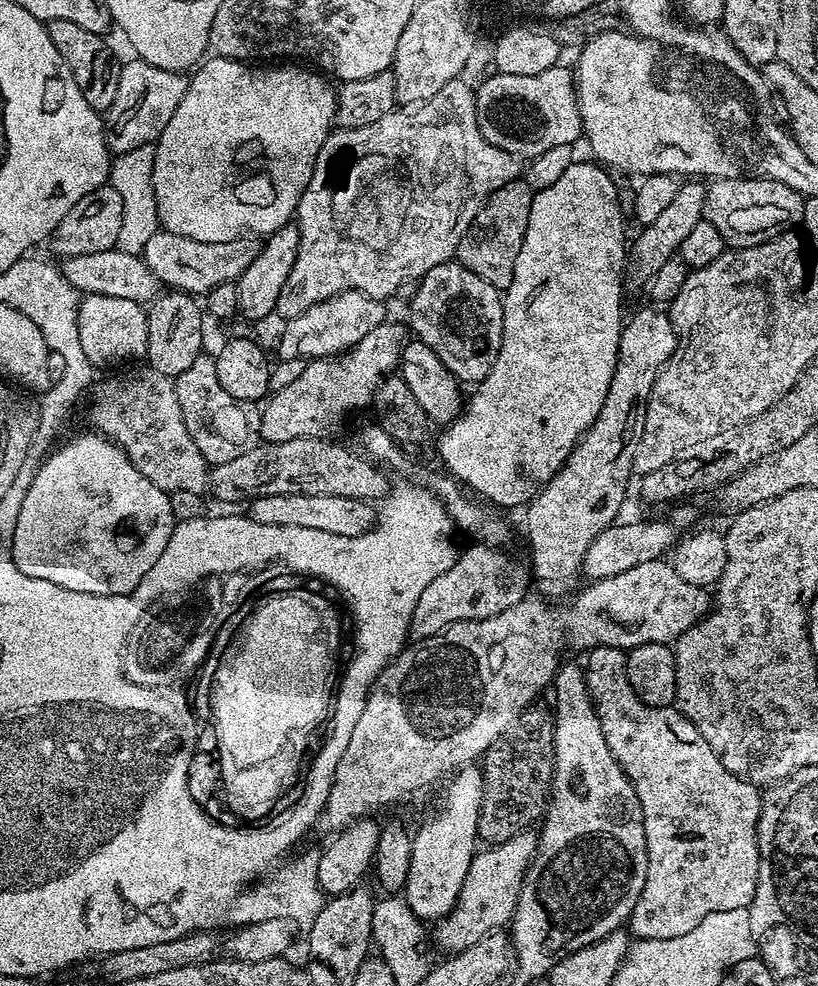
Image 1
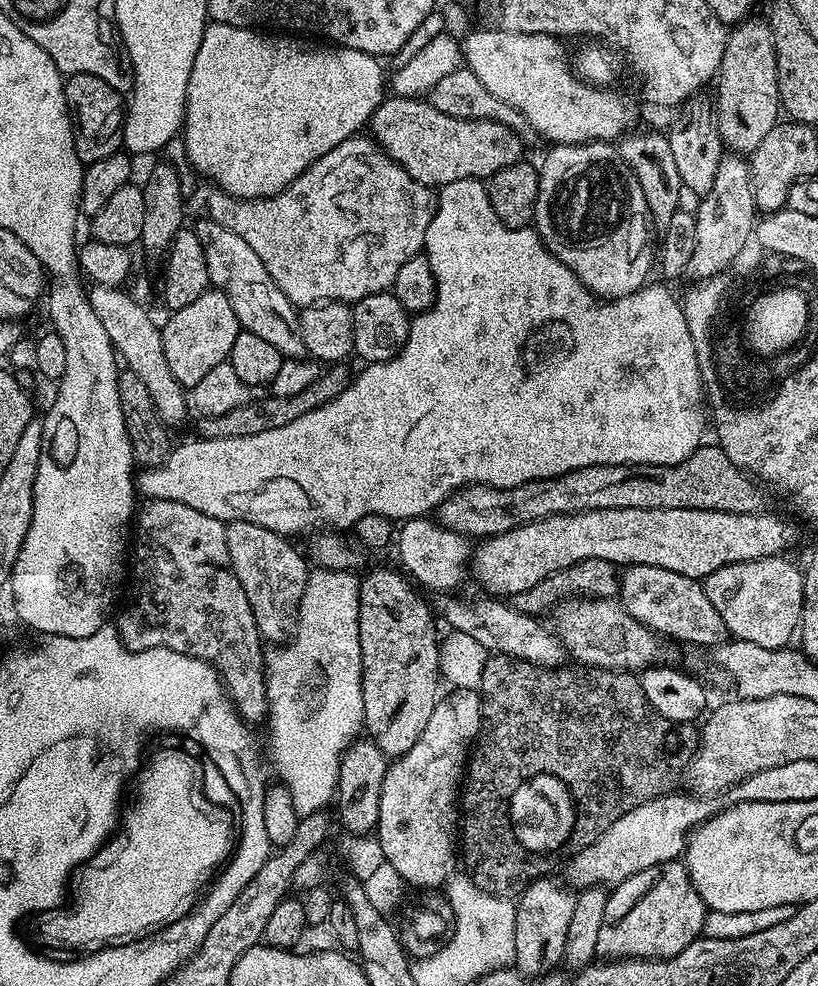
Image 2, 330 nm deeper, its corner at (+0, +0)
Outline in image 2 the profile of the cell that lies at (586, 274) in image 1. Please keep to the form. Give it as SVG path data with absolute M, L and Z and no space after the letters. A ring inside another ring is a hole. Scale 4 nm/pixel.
M593 142L590 144L557 144L549 147L548 157L544 161L539 161L538 171L538 198L536 199L536 215L534 217L534 227L536 233L542 238L542 242L551 250L560 261L572 271L576 277L583 282L595 296L605 300L617 300L623 296L629 296L640 291L649 283L648 275L654 272L654 238L652 242L652 232L654 225L650 206L646 206L646 198L642 194L642 186L638 178L634 178L634 170L626 166L626 162L620 156L620 149L612 142Z

